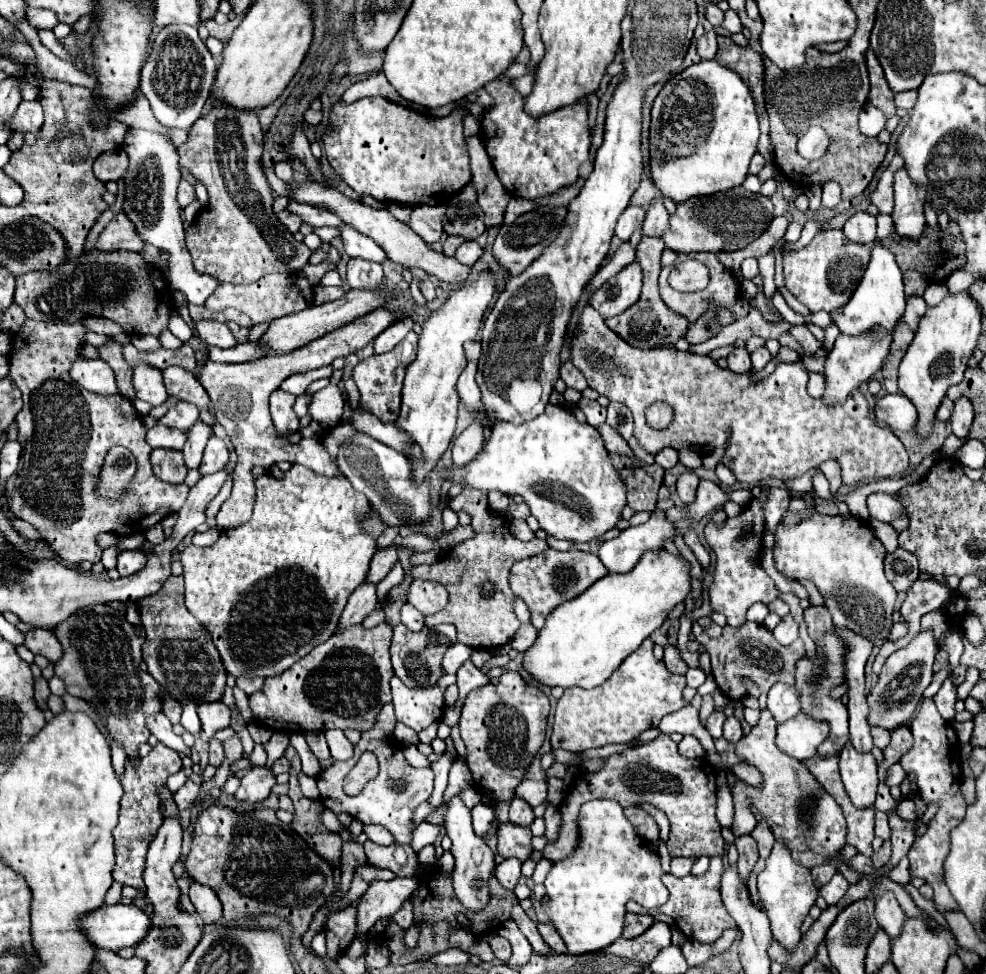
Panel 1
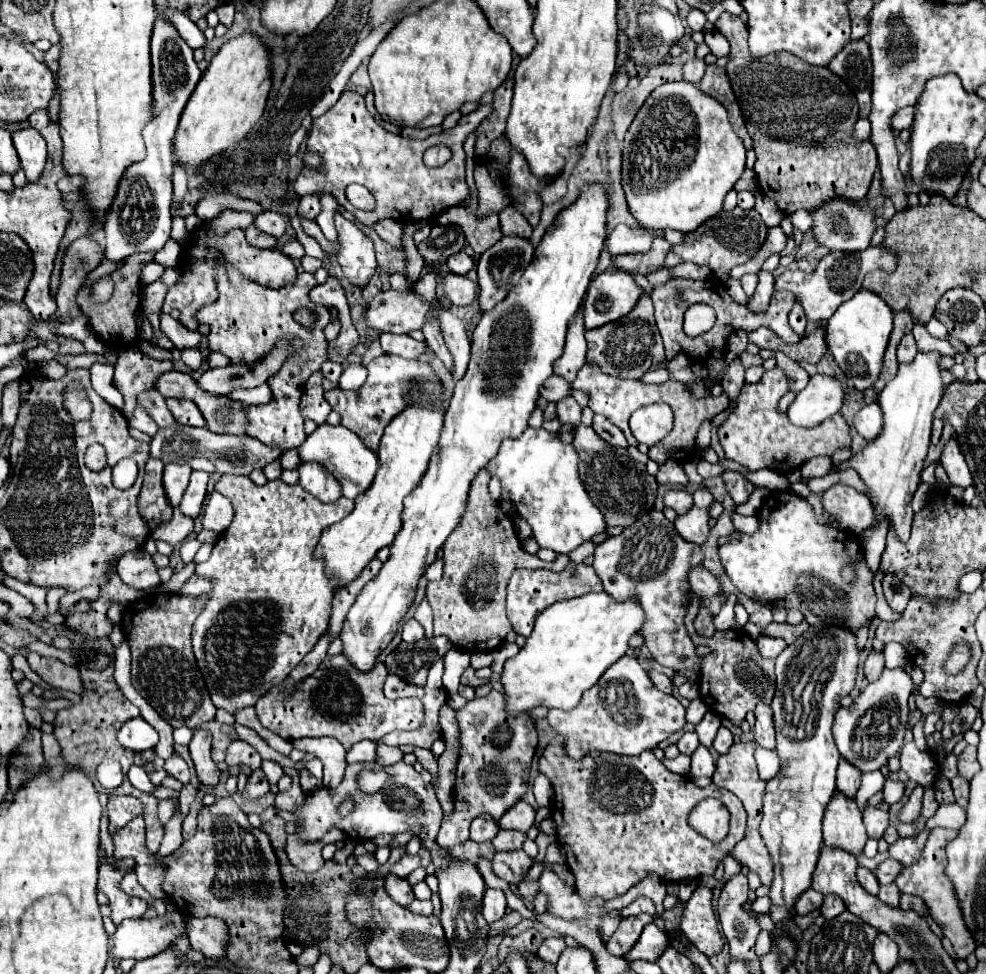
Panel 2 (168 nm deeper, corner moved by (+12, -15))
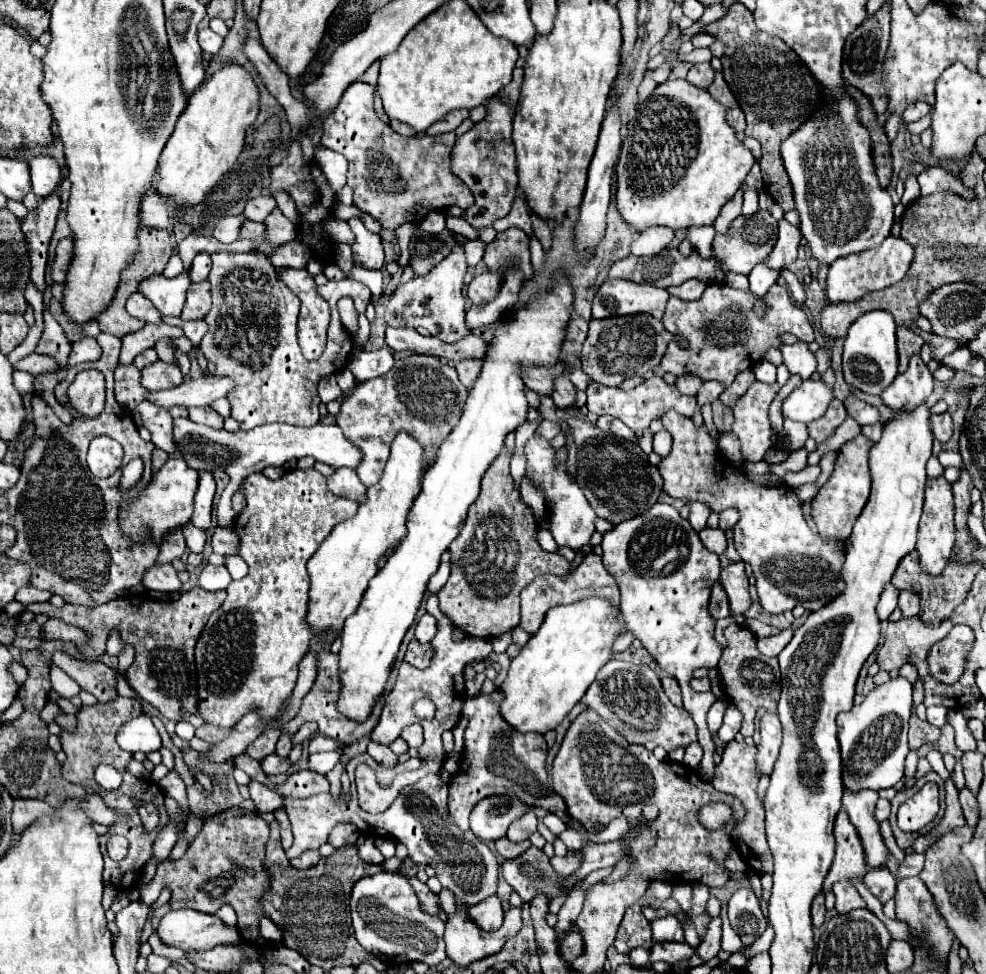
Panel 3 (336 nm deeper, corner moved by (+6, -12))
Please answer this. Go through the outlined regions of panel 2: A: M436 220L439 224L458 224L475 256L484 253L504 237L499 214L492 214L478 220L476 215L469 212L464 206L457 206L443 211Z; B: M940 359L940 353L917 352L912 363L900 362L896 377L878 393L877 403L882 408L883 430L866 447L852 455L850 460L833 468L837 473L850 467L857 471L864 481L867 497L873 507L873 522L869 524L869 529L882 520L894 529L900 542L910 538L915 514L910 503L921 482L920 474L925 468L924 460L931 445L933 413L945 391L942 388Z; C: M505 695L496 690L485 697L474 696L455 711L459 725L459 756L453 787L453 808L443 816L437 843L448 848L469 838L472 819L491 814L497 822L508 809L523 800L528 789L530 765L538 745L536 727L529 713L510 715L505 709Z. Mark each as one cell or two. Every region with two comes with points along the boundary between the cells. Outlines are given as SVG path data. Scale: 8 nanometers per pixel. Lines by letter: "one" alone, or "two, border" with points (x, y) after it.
A: one
B: one
C: one

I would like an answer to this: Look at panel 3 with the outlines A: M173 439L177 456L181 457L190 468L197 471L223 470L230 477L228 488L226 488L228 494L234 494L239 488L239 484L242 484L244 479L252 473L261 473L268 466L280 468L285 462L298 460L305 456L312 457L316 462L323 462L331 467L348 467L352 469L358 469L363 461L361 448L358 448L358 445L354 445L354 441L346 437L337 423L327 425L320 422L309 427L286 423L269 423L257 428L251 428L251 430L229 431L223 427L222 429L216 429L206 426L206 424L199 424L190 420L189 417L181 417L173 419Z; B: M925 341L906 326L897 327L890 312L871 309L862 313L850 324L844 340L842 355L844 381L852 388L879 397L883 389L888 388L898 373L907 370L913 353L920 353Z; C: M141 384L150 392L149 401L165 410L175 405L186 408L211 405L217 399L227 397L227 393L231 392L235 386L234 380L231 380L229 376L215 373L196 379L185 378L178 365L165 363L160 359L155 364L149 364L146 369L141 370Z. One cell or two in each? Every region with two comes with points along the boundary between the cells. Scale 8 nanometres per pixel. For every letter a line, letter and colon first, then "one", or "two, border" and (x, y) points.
A: one
B: two, border (897, 327), (895, 334), (897, 370), (899, 372)
C: two, border (186, 378), (176, 387), (150, 393)

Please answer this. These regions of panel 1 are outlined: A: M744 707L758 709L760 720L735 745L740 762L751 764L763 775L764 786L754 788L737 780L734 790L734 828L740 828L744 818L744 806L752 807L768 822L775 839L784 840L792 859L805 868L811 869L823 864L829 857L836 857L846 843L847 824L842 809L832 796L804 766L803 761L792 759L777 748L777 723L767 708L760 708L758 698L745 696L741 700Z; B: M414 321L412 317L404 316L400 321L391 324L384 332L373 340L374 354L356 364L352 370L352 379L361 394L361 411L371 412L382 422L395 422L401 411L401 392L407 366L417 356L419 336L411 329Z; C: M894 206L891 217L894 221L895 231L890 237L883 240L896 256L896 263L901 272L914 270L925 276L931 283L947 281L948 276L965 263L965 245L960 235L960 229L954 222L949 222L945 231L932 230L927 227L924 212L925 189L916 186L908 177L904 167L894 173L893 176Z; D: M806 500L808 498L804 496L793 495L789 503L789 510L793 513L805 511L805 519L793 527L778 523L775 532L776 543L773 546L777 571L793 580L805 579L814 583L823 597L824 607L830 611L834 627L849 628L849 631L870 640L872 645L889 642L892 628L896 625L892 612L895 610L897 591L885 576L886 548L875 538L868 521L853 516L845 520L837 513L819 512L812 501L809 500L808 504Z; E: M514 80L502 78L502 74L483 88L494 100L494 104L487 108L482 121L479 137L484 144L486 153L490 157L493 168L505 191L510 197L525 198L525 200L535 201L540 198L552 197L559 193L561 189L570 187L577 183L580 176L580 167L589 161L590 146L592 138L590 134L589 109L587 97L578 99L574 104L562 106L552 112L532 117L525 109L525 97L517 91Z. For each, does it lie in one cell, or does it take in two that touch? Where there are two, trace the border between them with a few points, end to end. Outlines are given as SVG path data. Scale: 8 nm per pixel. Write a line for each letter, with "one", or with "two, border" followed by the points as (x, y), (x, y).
A: one
B: two, border (411, 331), (388, 351), (374, 354)
C: two, border (926, 226), (918, 240), (904, 237), (894, 231)
D: one
E: one

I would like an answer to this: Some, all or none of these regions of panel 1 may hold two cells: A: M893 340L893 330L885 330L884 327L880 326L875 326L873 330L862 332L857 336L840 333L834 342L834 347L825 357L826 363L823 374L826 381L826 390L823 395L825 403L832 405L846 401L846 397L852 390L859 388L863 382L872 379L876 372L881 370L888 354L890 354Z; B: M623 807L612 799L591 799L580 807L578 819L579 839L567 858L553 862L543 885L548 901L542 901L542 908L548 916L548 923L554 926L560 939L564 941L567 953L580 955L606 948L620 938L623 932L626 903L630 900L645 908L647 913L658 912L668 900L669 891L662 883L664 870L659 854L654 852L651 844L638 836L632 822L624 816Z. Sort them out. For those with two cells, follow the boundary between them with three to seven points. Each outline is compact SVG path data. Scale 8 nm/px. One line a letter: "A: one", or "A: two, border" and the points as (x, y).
A: one
B: one

